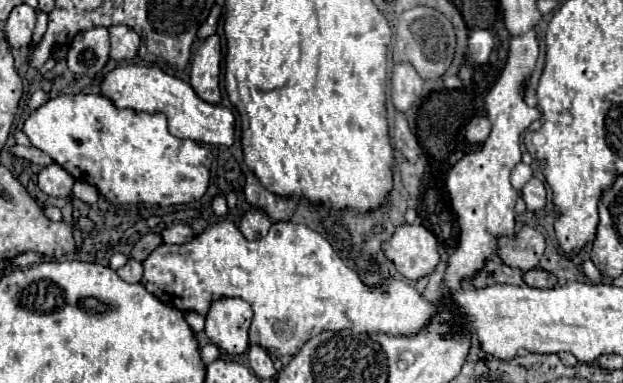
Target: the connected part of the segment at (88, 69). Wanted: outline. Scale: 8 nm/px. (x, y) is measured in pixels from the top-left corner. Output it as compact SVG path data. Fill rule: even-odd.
M92 28L74 36L68 50L68 68L74 74L96 74L108 62L108 28Z

